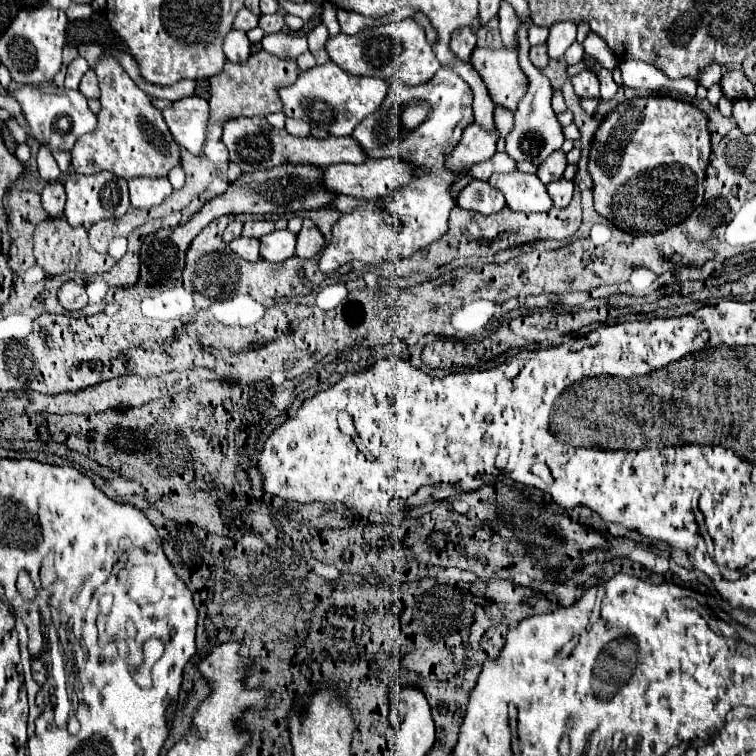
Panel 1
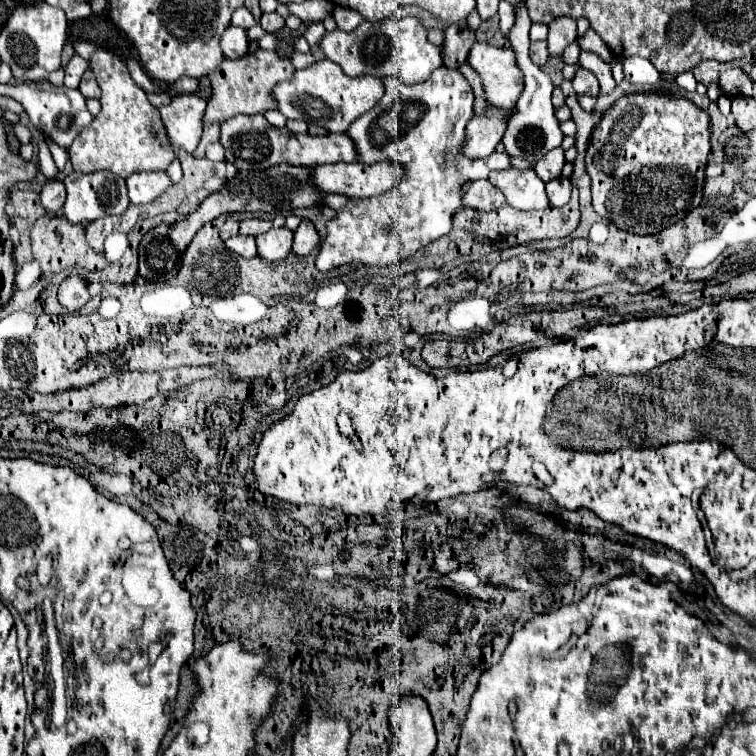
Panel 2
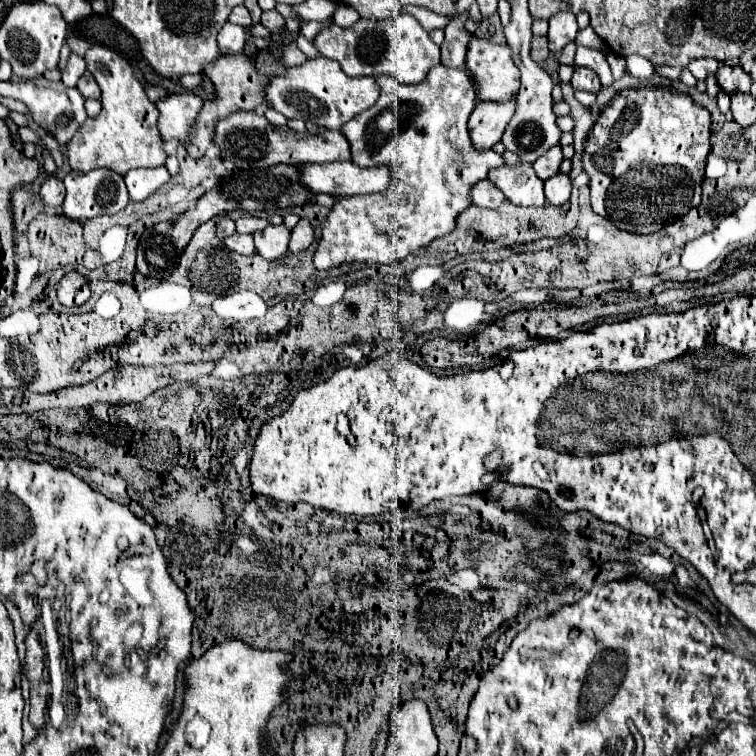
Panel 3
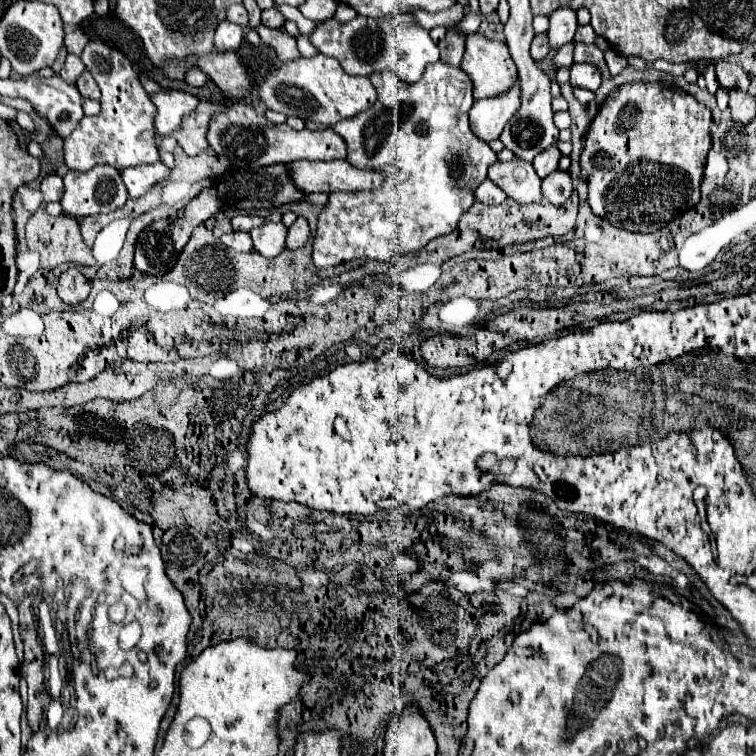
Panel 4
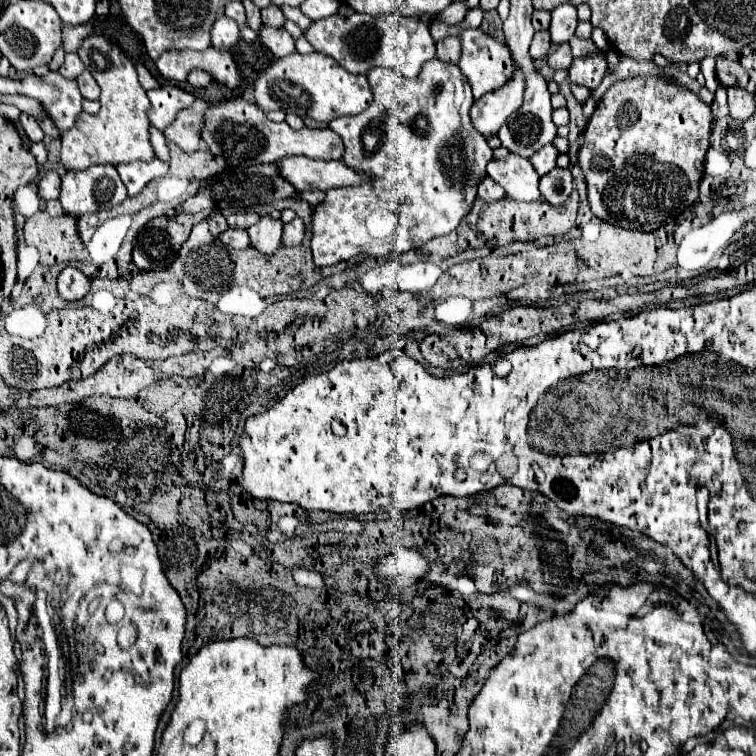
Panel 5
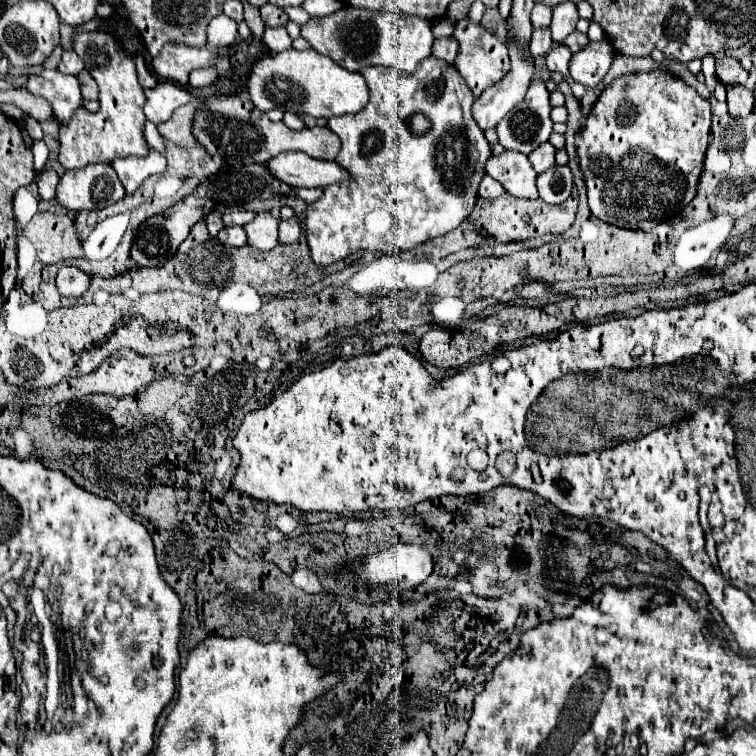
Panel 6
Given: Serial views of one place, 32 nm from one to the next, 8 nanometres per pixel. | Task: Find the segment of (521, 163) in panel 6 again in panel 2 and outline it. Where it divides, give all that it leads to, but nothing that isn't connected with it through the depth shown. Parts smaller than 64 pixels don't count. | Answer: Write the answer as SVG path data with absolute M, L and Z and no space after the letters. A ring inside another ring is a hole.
M510 168L502 172L492 172L488 180L504 192L512 208L520 208L520 210L550 208L550 200L544 192L544 182L536 176L534 170Z

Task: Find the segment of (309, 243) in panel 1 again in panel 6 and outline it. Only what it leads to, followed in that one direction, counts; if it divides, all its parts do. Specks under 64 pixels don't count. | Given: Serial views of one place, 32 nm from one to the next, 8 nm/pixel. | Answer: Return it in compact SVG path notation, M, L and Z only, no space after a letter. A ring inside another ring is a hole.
M290 218L286 222L280 220L280 242L296 244L302 238L302 222L298 218Z

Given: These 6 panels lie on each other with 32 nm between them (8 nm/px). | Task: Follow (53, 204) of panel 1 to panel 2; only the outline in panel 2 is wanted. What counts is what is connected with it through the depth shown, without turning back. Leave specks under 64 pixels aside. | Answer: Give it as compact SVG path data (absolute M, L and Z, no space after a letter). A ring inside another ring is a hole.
M50 180L44 184L42 192L40 192L40 200L42 200L42 206L46 212L50 214L60 214L62 212L62 206L64 206L64 200L66 200L66 190L64 190L64 184L58 182L58 180Z

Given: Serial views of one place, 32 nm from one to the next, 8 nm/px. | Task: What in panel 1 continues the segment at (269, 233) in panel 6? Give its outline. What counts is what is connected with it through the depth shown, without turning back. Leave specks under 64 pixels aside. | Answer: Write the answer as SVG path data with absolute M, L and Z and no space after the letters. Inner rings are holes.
M274 230L260 238L260 254L268 262L284 262L290 256L296 256L296 234L290 230Z

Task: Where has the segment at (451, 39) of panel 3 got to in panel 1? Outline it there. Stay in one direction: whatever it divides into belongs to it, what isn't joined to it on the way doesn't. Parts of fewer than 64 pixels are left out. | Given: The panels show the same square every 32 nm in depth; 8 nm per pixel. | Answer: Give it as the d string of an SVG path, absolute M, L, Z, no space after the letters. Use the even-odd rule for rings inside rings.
M460 28L452 34L452 42L450 42L452 52L462 58L464 62L470 62L472 58L472 48L476 48L476 34L470 28Z

